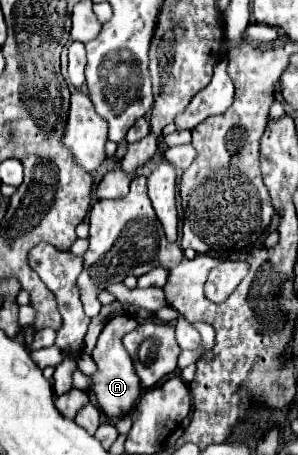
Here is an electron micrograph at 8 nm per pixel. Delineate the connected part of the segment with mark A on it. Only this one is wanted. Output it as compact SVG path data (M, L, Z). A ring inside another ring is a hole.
M128 312L110 318L104 324L104 328L102 328L102 332L98 336L98 342L96 342L94 350L92 350L92 360L96 362L96 372L90 376L90 392L96 396L96 402L98 402L100 410L110 420L126 416L134 408L134 404L136 404L136 400L138 400L138 396L142 392L140 378L138 378L136 370L134 370L132 358L130 358L130 354L126 352L126 348L122 344L122 336L126 332L134 330L136 326L138 326L136 316L128 314Z

